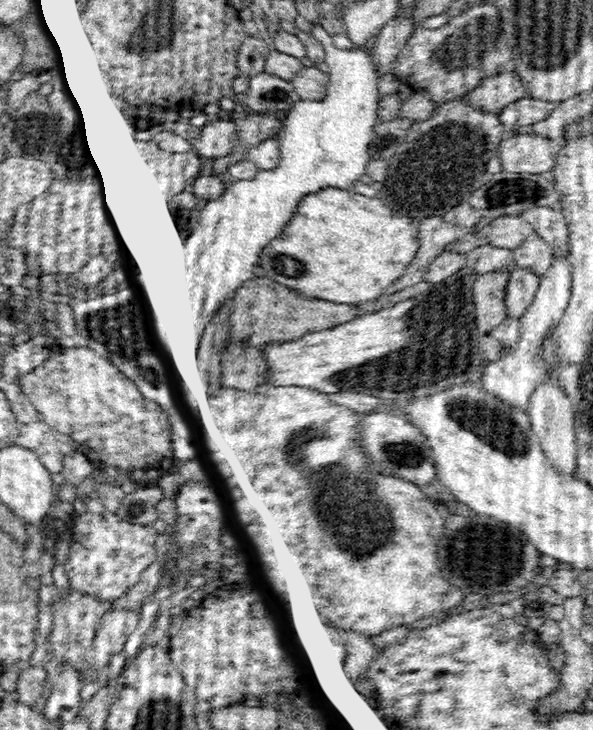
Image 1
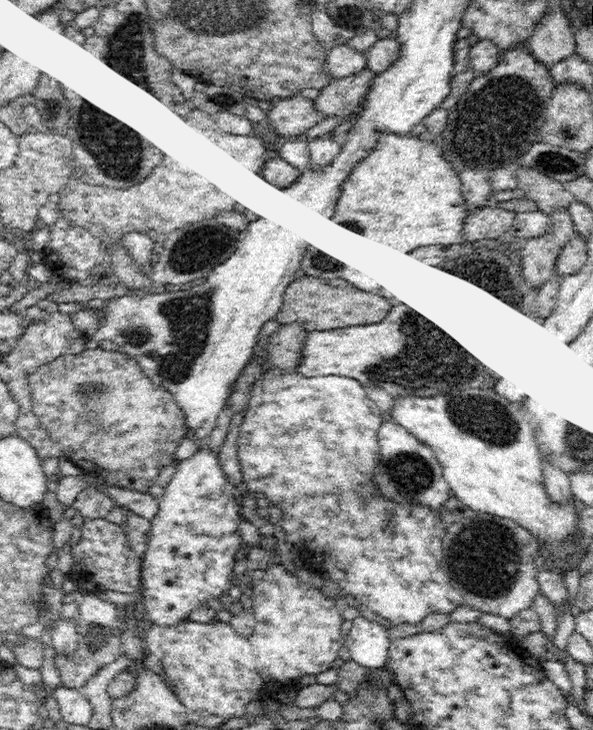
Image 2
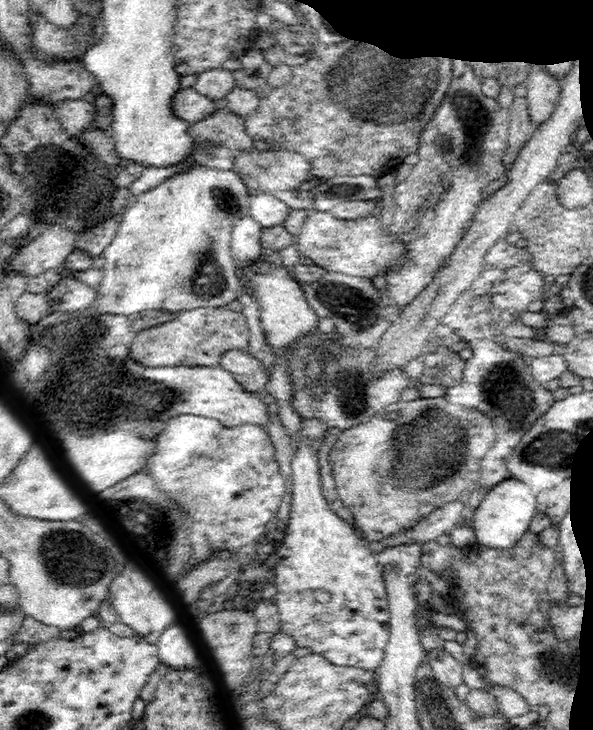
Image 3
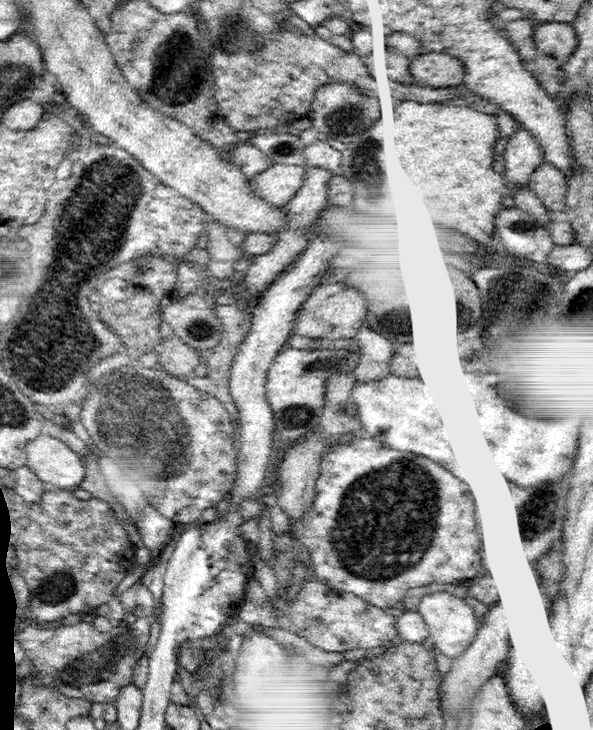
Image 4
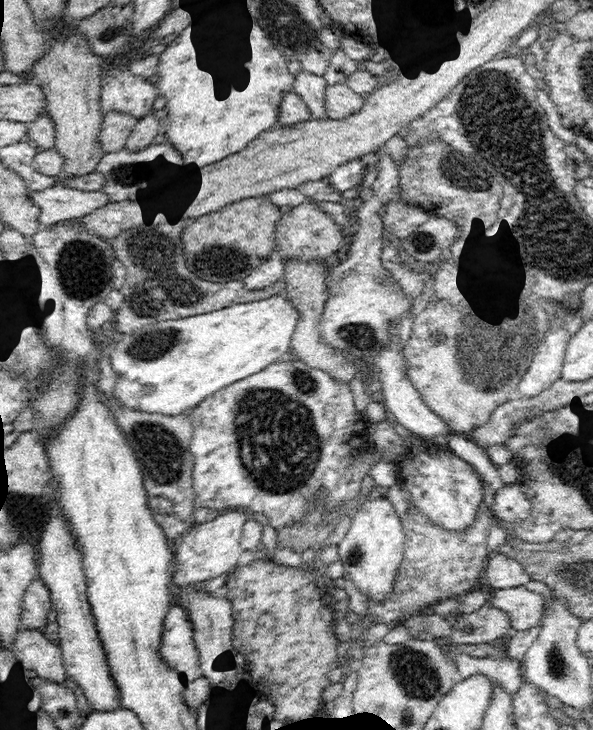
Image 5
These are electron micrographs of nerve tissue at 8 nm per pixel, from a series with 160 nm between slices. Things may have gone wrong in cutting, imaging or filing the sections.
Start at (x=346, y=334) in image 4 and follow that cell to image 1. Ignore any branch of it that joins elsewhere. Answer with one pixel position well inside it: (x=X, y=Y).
(x=243, y=367)

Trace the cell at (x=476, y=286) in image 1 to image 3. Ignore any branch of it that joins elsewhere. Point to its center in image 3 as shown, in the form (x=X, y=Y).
(x=13, y=336)

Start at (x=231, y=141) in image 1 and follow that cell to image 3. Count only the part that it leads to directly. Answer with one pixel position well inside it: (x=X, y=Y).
(x=263, y=170)

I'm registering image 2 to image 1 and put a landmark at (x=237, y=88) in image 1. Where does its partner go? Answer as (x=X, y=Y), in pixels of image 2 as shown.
(x=297, y=72)

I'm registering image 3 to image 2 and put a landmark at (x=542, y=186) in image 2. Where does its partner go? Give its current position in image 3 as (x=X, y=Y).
(x=28, y=267)

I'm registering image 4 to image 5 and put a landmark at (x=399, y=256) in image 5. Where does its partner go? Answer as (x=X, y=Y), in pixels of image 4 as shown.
(x=233, y=349)

